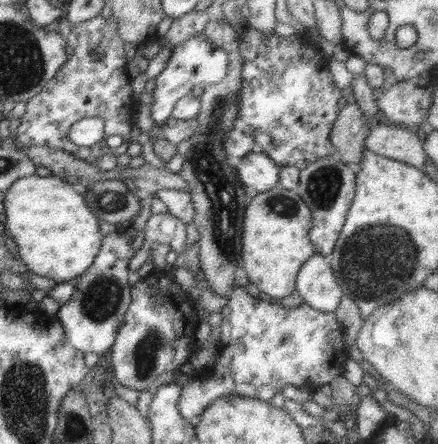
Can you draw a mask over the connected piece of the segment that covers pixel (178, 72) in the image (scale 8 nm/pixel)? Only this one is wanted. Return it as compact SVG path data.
M198 32L196 36L190 36L188 40L183 40L182 44L176 45L172 49L172 56L170 56L168 66L155 78L156 88L152 92L154 102L150 106L150 116L154 124L159 126L168 118L171 118L172 111L178 100L192 95L194 87L220 84L228 74L228 55L222 49L213 48L203 32Z

